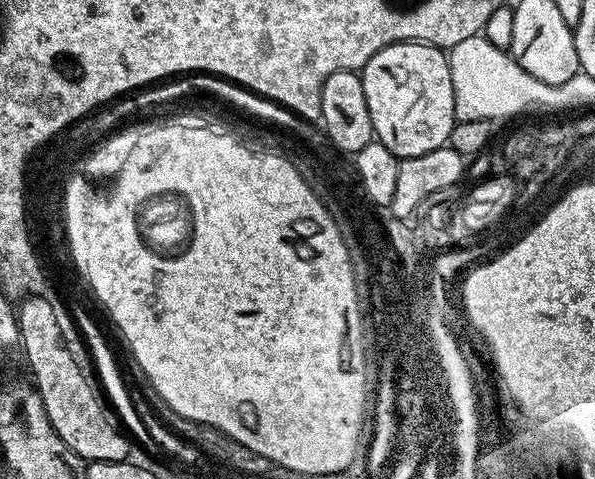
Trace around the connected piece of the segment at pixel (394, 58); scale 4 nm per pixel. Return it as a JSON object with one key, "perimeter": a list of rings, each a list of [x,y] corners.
{"perimeter":[[[393,44],[370,59],[360,69],[364,98],[368,101],[368,114],[372,114],[372,126],[377,143],[383,144],[393,156],[405,158],[416,154],[428,154],[428,150],[443,147],[452,134],[454,119],[454,91],[447,53],[430,44]]]}

